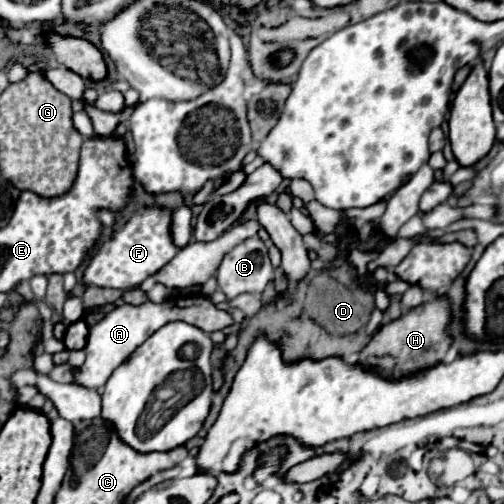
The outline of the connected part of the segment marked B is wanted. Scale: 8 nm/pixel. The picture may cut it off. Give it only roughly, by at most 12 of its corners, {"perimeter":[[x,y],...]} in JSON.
{"perimeter":[[260,238],[224,256],[216,278],[228,298],[288,288]]}

